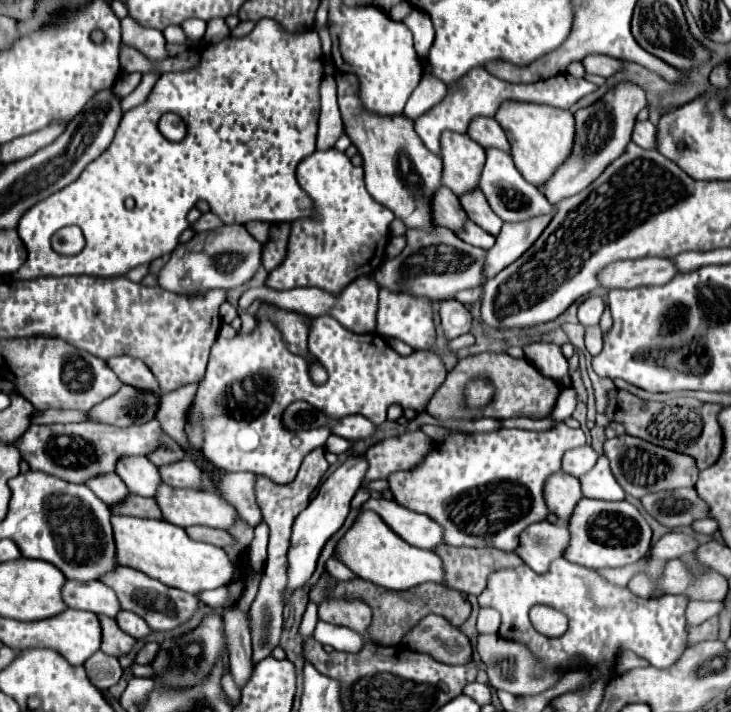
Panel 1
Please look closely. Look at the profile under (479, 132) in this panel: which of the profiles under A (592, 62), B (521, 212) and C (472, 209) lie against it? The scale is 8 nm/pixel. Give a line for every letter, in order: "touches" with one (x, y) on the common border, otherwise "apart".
A: apart
B: touches (498, 149)
C: apart

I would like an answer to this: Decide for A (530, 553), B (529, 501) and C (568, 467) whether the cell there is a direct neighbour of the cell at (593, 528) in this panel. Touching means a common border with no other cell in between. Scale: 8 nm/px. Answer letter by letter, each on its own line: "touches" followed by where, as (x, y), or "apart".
A: touches (570, 539)
B: apart
C: apart

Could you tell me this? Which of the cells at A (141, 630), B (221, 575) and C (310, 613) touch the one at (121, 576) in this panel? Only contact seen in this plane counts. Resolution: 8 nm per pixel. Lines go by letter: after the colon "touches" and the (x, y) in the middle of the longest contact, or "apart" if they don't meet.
A: touches (140, 616)
B: touches (158, 580)
C: apart

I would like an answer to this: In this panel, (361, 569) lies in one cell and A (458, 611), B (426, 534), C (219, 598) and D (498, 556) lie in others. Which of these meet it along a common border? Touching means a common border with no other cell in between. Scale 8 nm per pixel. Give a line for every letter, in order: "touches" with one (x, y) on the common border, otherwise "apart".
A: touches (399, 590)
B: touches (395, 532)
C: apart
D: touches (443, 566)

